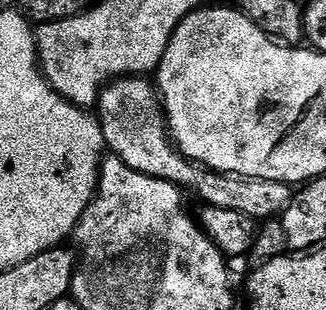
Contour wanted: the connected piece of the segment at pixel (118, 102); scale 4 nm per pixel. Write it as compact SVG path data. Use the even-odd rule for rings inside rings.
M119 79L106 86L98 96L97 116L102 127L105 148L128 167L156 179L164 179L183 190L195 193L199 202L212 207L224 207L228 211L240 211L240 215L253 217L262 223L277 218L290 206L291 186L283 181L258 181L255 177L235 177L228 173L216 173L192 161L178 152L166 123L163 102L153 84L146 79Z

